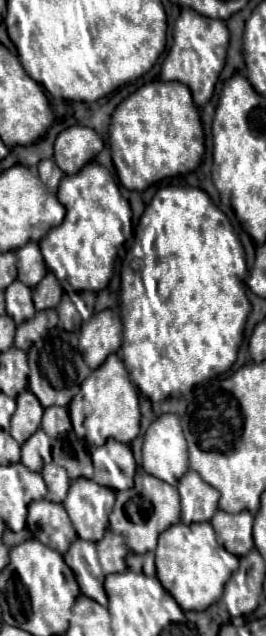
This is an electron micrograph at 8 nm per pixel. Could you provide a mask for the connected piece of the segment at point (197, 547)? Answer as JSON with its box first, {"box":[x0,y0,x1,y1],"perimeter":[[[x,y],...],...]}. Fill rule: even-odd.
{"box":[156,522,238,610],"perimeter":[[[178,522],[164,530],[156,548],[156,576],[174,596],[182,610],[206,610],[218,602],[230,574],[238,568],[238,556],[226,552],[214,534],[210,522],[184,524]]]}

